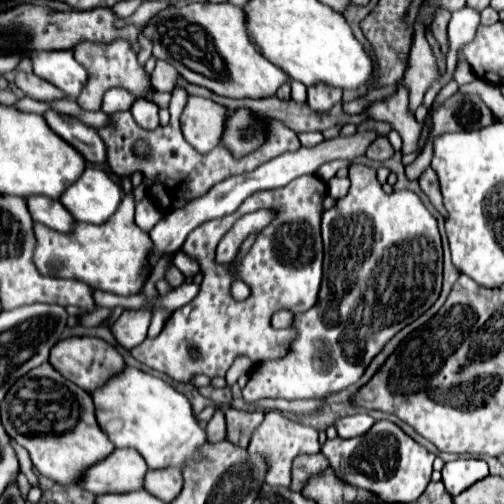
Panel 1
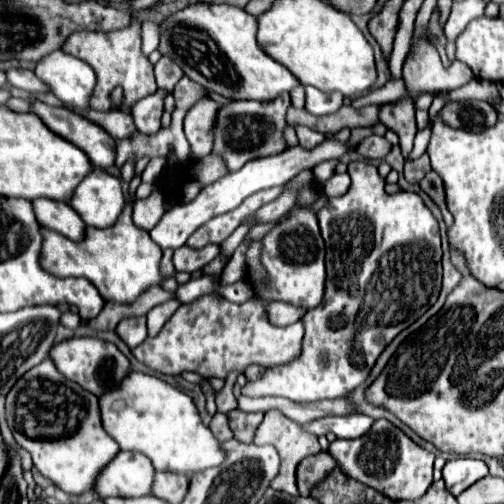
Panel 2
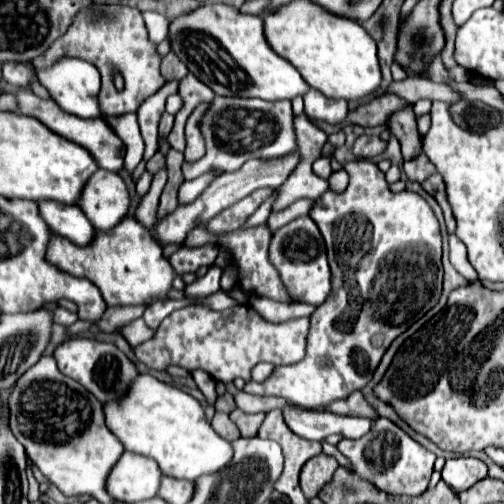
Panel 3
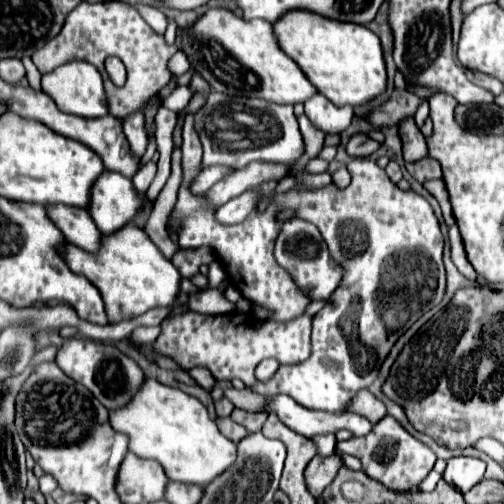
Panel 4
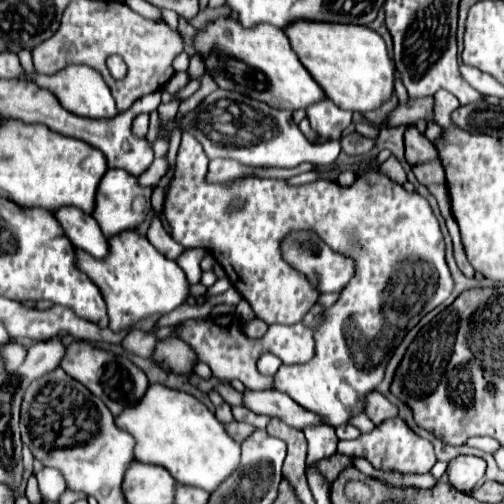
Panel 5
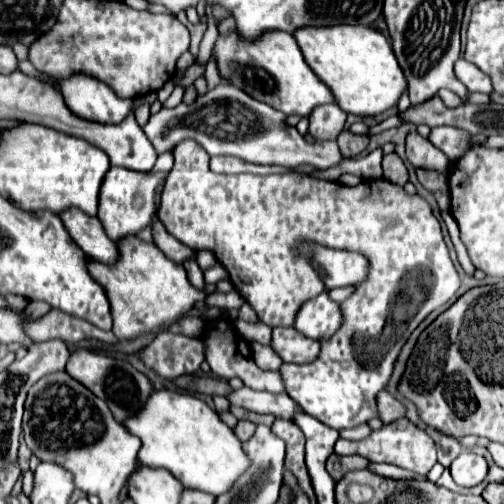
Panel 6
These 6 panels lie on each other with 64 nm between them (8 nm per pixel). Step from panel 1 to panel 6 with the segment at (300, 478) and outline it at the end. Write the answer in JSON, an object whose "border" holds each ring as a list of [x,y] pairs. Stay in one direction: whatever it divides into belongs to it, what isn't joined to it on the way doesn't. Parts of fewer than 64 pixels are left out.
{"border":[[[332,454],[326,460],[326,470],[334,480],[340,480],[346,472],[366,468],[366,464],[368,464],[368,460],[362,458],[362,456],[338,456],[338,454]]]}

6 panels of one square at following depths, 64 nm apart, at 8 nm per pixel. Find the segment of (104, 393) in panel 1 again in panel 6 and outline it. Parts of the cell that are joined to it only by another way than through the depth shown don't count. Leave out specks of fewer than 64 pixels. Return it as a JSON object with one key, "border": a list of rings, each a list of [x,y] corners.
{"border":[[[166,388],[154,390],[148,404],[144,404],[132,420],[124,420],[124,426],[142,440],[138,462],[150,468],[166,468],[184,484],[184,488],[220,496],[228,492],[234,480],[250,466],[250,460],[242,450],[242,442],[218,418],[216,410],[190,394]]]}

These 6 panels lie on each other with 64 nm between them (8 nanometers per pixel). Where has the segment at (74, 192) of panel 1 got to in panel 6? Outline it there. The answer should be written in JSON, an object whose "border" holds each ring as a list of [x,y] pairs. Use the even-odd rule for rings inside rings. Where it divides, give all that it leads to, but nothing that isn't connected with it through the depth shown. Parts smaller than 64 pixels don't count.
{"border":[[[110,168],[104,176],[104,182],[100,186],[100,198],[98,198],[98,220],[104,224],[104,230],[108,232],[108,238],[120,240],[130,234],[138,234],[144,226],[150,224],[154,216],[154,192],[156,186],[164,174],[144,174],[144,172],[134,172],[128,168]],[[142,194],[144,204],[140,208],[134,206],[134,196]]]}

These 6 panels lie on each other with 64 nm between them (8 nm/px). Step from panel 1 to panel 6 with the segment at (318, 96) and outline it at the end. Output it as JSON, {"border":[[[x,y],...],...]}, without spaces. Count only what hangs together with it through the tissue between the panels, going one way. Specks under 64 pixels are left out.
{"border":[[[324,104],[312,110],[310,118],[310,136],[314,140],[328,140],[336,138],[346,126],[346,112],[338,108],[338,104]]]}

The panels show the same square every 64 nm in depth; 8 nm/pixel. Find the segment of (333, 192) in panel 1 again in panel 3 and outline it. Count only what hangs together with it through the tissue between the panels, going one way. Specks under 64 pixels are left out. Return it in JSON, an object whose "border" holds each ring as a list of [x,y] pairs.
{"border":[[[338,170],[328,178],[328,190],[344,192],[346,186],[348,186],[348,172],[346,170]]]}

